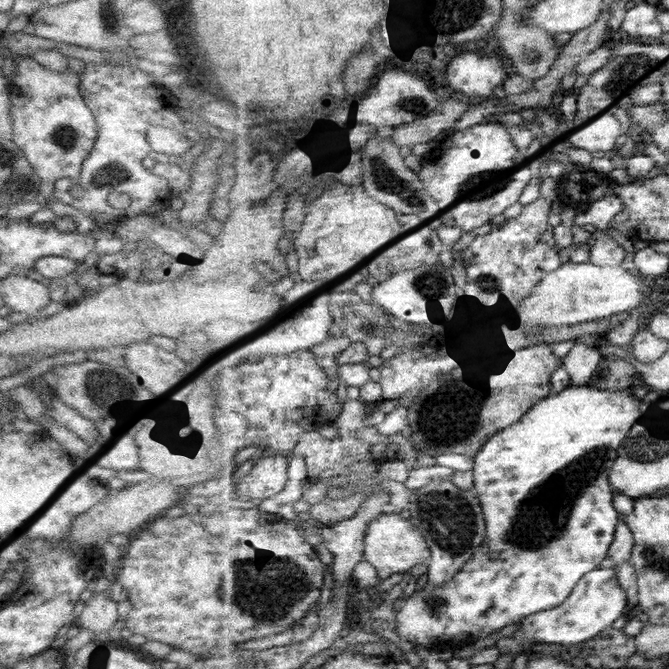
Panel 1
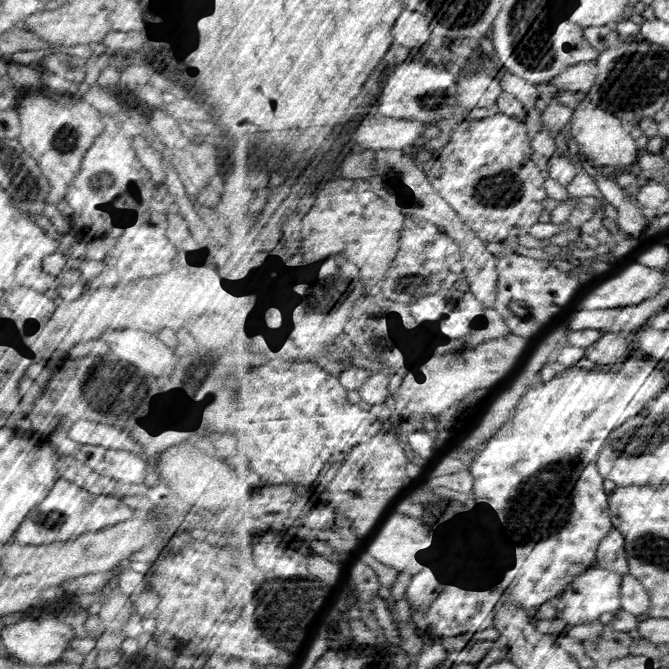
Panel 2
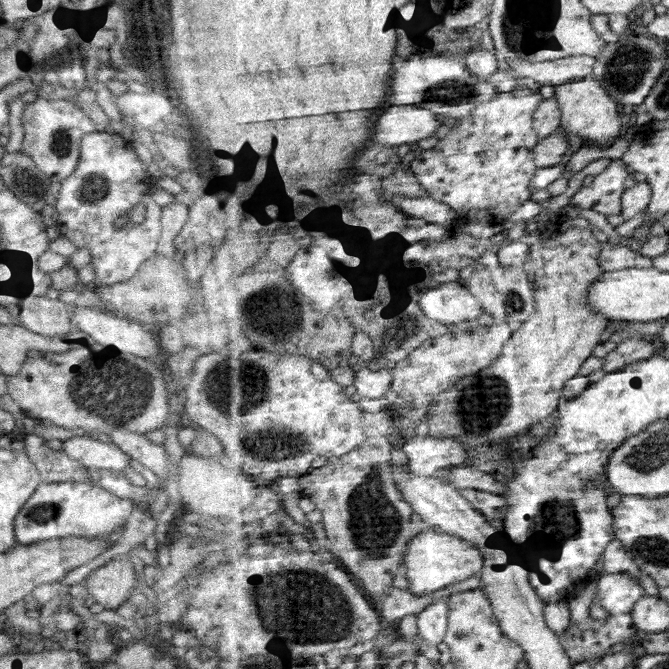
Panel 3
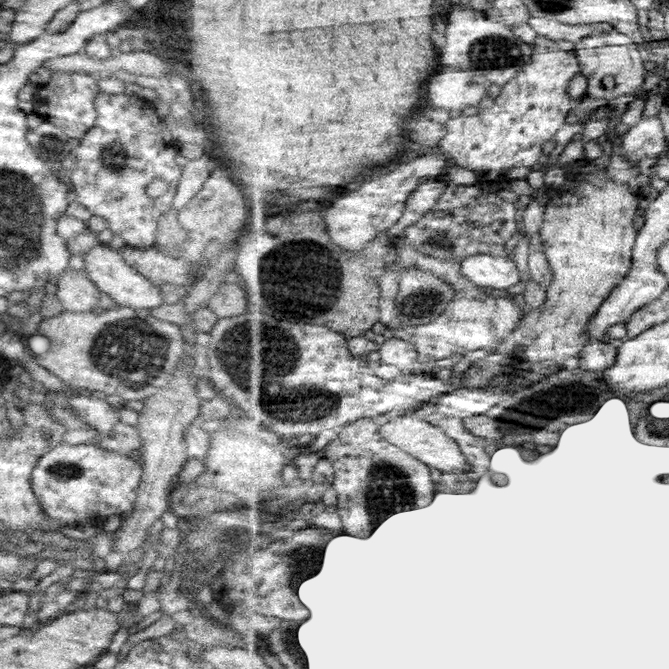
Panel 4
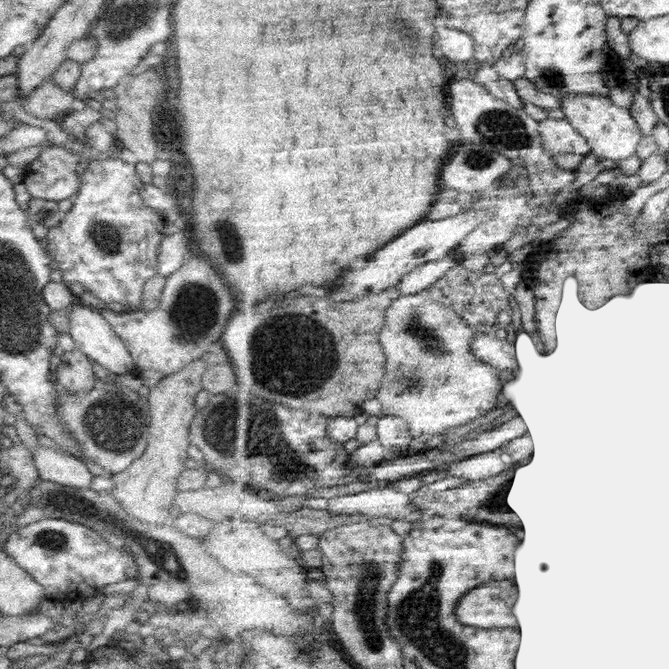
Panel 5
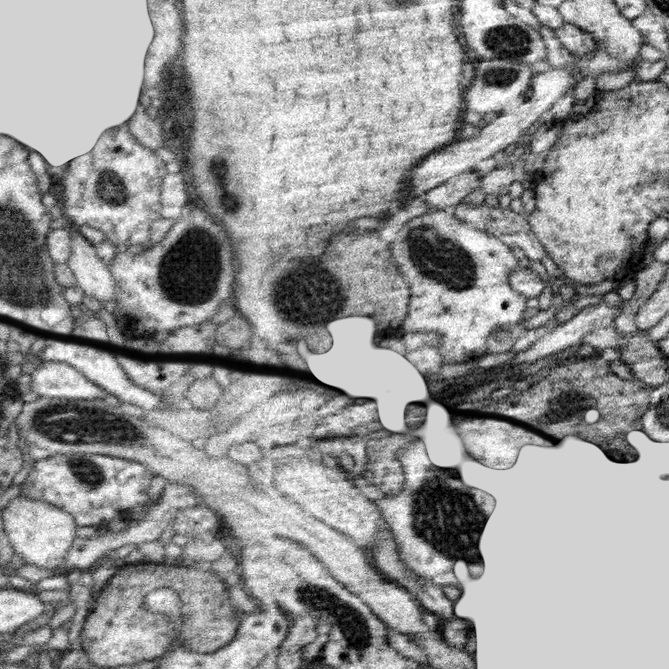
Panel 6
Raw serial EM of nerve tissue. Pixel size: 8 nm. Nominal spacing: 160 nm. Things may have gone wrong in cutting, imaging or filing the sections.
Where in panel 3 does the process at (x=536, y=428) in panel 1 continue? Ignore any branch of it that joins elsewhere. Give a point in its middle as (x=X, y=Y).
(x=559, y=517)

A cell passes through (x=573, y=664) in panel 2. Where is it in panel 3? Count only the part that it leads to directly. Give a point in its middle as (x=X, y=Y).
(x=506, y=578)

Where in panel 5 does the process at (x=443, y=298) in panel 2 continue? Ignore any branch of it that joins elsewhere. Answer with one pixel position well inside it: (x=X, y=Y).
(x=504, y=355)

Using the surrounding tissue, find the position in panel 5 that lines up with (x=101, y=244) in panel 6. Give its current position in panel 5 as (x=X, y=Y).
(x=89, y=298)

